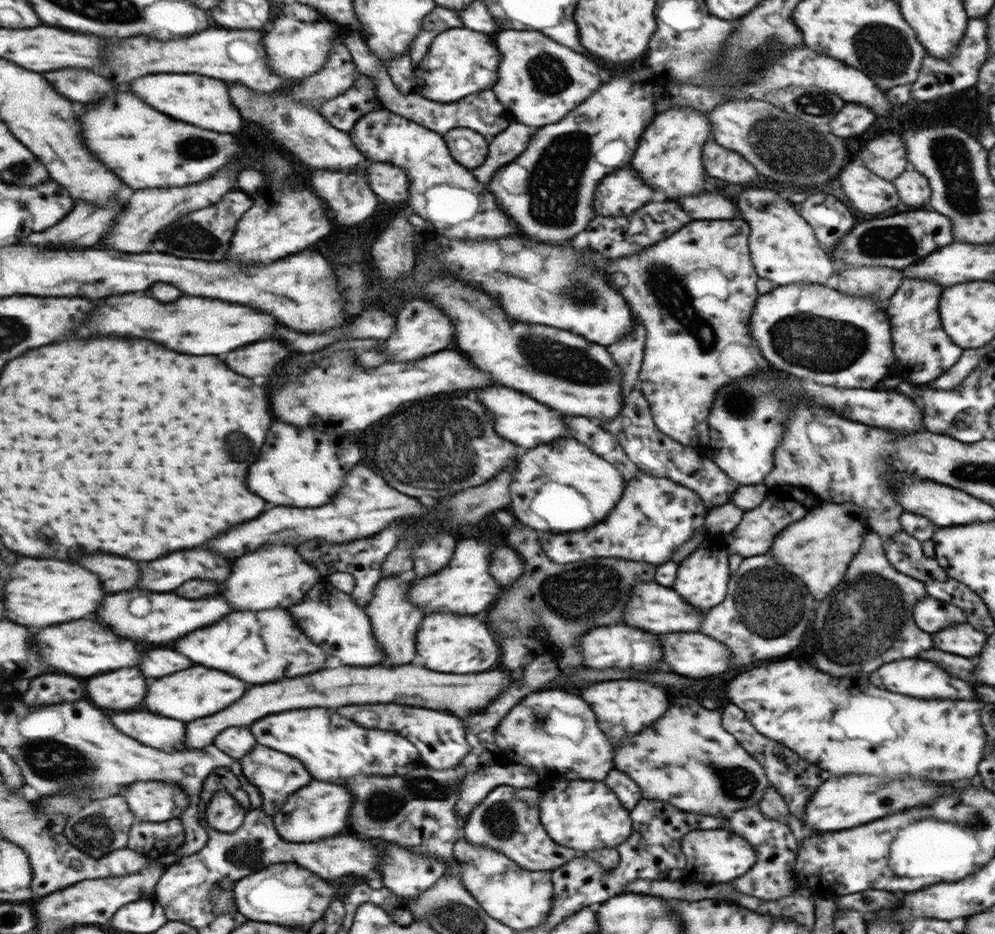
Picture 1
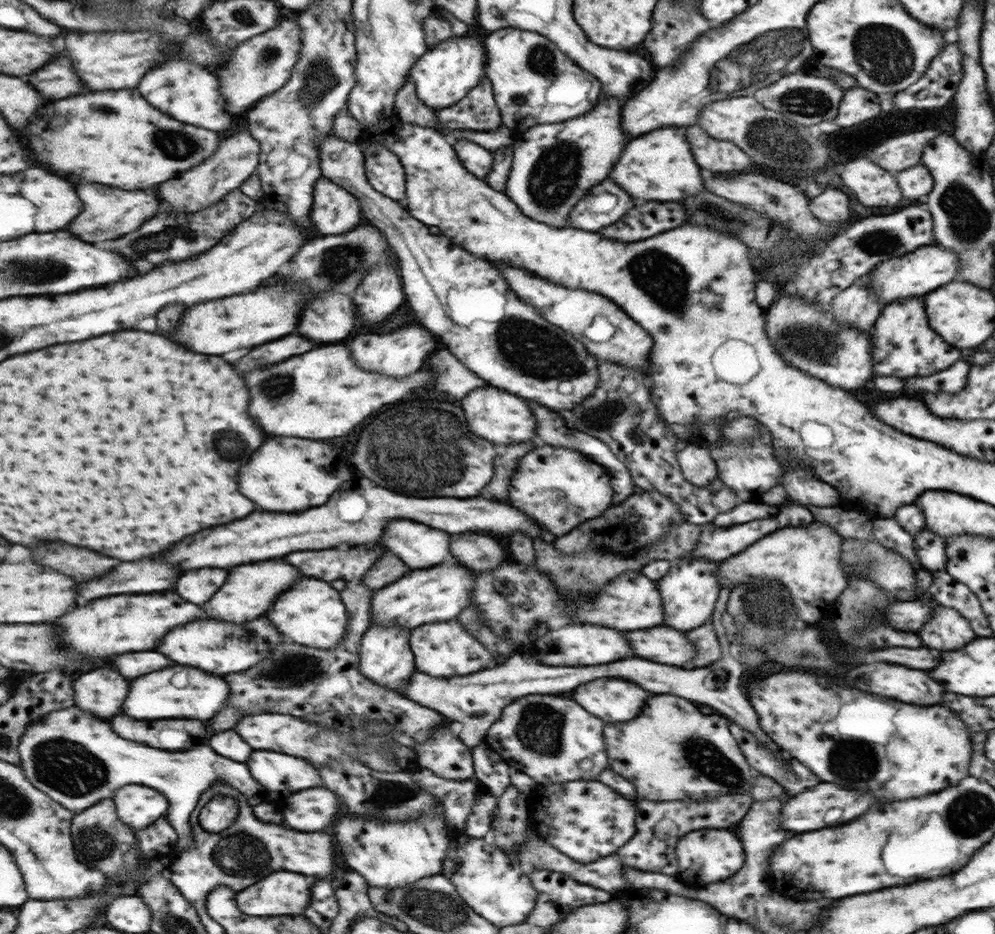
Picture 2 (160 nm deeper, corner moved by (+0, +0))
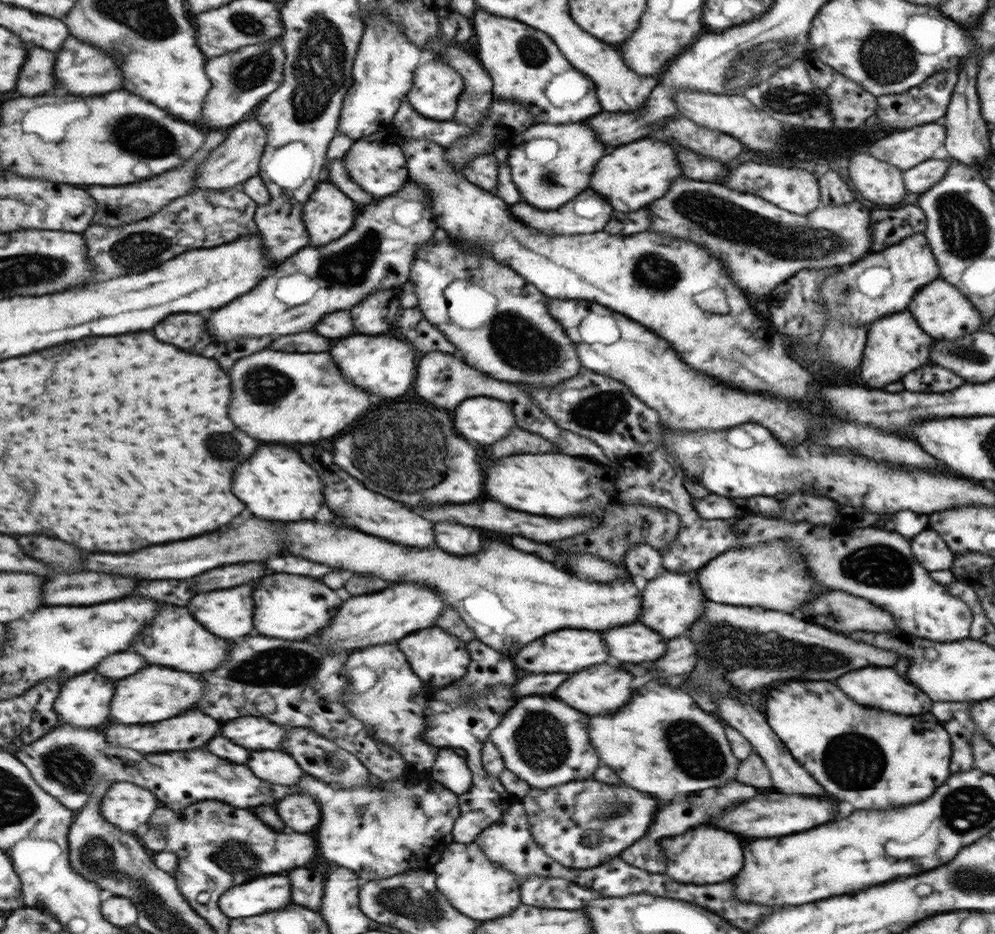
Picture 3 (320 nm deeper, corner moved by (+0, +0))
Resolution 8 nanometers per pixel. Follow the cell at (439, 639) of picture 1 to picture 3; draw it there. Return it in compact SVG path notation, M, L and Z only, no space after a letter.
M433 626L424 628L423 630L414 632L411 636L399 641L400 648L407 654L407 658L411 660L411 666L415 668L415 672L421 677L423 682L431 682L435 686L448 686L456 680L463 678L468 673L471 662L470 650L467 644L455 636L451 636L445 629Z

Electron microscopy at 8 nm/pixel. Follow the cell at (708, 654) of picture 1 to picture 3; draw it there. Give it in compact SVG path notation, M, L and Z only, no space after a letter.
M637 622L603 630L603 640L607 640L611 658L623 664L651 662L665 652L665 640Z

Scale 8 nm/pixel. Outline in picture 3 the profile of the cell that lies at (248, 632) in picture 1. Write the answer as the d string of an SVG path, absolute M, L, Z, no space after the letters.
M161 604L157 620L153 620L153 624L149 624L145 632L139 634L133 650L145 656L151 664L179 668L183 672L207 672L219 668L227 660L229 642L223 642L221 638L205 630L187 608L179 608L175 604Z

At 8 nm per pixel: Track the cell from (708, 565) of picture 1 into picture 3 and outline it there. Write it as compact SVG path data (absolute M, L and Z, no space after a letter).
M665 571L658 578L641 582L640 586L643 586L643 610L639 620L647 624L647 628L655 628L655 632L659 632L667 640L683 634L691 624L703 616L703 604L707 598L703 595L703 590L699 590L695 571L683 574Z

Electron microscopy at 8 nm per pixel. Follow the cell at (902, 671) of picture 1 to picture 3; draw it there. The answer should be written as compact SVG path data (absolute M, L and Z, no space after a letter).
M859 668L859 670L851 670L847 674L841 674L835 682L849 700L853 700L865 708L877 708L877 710L885 710L902 716L923 714L931 708L931 700L917 686L909 684L901 676L895 676L895 670L891 670L891 668L881 668L881 670L879 668Z

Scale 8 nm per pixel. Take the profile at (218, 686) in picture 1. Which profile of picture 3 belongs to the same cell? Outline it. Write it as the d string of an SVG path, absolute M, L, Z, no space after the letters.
M149 666L141 672L117 682L115 700L111 702L111 720L109 724L149 724L169 720L179 716L185 710L197 708L205 692L205 682L195 678L191 672L179 672L163 666Z

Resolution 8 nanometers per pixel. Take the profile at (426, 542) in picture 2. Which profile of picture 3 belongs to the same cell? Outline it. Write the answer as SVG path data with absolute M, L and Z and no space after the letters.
M301 446L299 454L303 456L303 460L307 460L307 464L311 464L323 476L323 480L327 484L327 488L325 488L325 504L335 514L341 514L341 516L349 518L353 522L353 526L357 526L359 530L365 530L367 534L383 536L387 540L395 540L395 542L405 546L427 548L427 546L435 544L433 522L429 522L423 516L411 512L401 502L395 502L395 500L391 500L387 496L381 496L381 494L375 494L375 492L367 490L357 478L349 476L345 470L341 470L335 464L333 454L327 448L321 448L321 446Z

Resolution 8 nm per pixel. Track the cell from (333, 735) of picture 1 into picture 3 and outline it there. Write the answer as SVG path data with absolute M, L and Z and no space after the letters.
M243 716L227 722L223 726L223 736L231 738L235 744L241 744L251 750L271 750L271 748L283 748L285 740L285 728L267 720L267 718L255 718L255 716Z

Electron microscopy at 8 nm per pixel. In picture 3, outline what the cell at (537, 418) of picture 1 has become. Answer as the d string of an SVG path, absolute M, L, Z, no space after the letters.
M469 398L455 410L455 428L459 428L459 434L479 444L493 444L505 438L513 426L513 408L501 400Z

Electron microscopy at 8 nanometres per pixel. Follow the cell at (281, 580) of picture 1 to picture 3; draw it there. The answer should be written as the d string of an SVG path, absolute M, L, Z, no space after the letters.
M255 584L239 586L239 588L229 588L229 590L215 590L215 592L205 592L193 598L189 604L191 614L215 636L235 640L239 636L249 634L255 624L253 624L253 612L255 612L255 602L253 602L253 588Z

